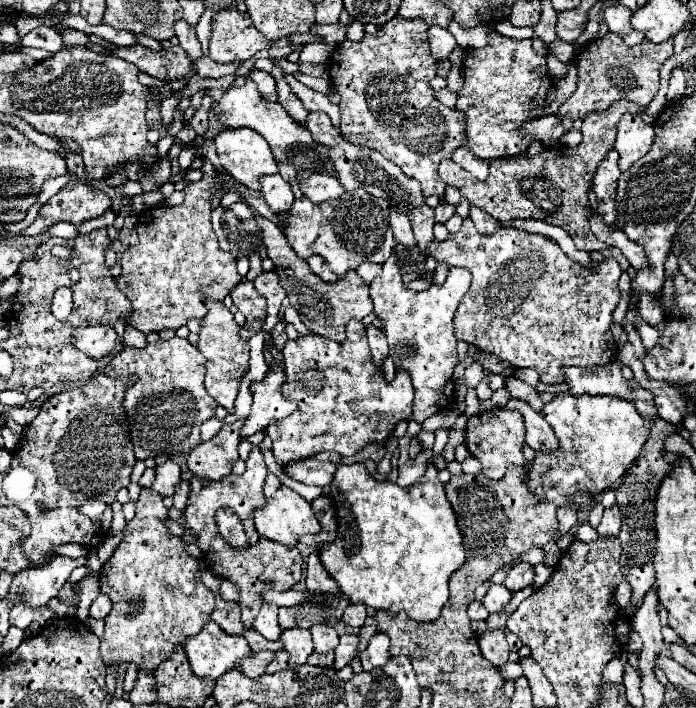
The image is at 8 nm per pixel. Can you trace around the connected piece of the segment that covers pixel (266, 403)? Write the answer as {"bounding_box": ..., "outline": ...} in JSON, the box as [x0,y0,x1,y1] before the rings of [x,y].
{"bounding_box":[241,344,295,438],"outline":[[[269,344],[269,350],[274,359],[274,364],[279,364],[279,370],[269,370],[267,376],[261,382],[251,382],[251,414],[245,418],[245,424],[241,428],[241,436],[247,438],[259,430],[265,430],[271,420],[279,420],[289,416],[295,410],[295,404],[283,398],[281,384],[285,382],[283,374],[283,355],[279,350]]]}

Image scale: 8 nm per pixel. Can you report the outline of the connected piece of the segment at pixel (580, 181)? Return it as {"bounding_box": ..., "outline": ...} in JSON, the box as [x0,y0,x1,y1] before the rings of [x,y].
{"bounding_box":[439,100,633,271],"outline":[[[619,100],[619,102],[611,104],[611,108],[607,108],[607,112],[587,116],[587,120],[583,120],[583,126],[581,126],[583,140],[577,148],[551,146],[535,156],[519,154],[519,156],[491,160],[491,174],[483,182],[475,180],[467,170],[457,166],[453,160],[443,160],[439,166],[441,180],[449,186],[459,188],[461,194],[471,202],[471,206],[479,206],[479,208],[487,210],[493,218],[497,218],[501,222],[515,220],[515,218],[535,218],[535,220],[543,220],[543,222],[555,224],[555,226],[567,228],[567,234],[573,238],[573,242],[579,250],[589,250],[589,252],[599,250],[605,257],[616,259],[622,271],[627,271],[630,263],[622,252],[597,240],[595,234],[591,230],[587,230],[589,228],[587,188],[591,186],[591,178],[593,178],[597,164],[613,148],[619,118],[625,112],[631,112],[631,108],[633,108],[631,102]]]}

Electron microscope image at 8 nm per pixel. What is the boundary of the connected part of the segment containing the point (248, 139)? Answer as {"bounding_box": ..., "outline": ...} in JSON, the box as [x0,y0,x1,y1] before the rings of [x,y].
{"bounding_box":[213,128,277,190],"outline":[[[225,128],[213,144],[221,166],[251,190],[259,190],[259,176],[277,172],[269,144],[251,128]]]}

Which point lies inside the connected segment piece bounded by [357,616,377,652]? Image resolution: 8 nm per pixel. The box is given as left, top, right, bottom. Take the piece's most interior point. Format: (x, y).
(369, 628)

